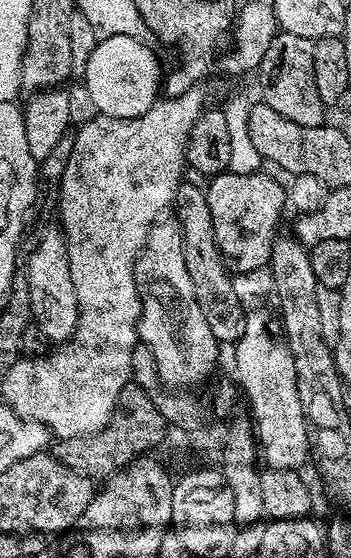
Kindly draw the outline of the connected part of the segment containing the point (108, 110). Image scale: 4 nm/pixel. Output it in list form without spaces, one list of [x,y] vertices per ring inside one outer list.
[[[110,35],[101,36],[90,59],[84,65],[82,76],[84,76],[84,89],[88,92],[88,97],[92,100],[92,105],[96,108],[97,114],[106,117],[117,117],[118,119],[134,119],[155,105],[160,93],[160,61],[156,58],[156,53],[147,45],[147,40],[130,35]]]

